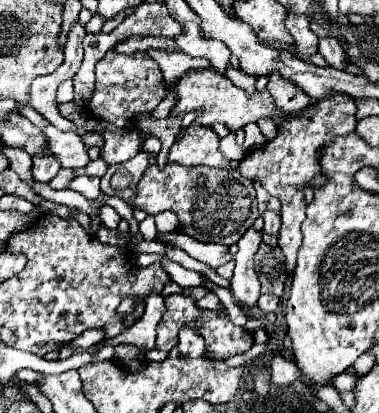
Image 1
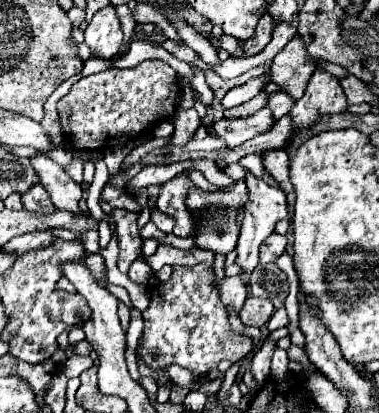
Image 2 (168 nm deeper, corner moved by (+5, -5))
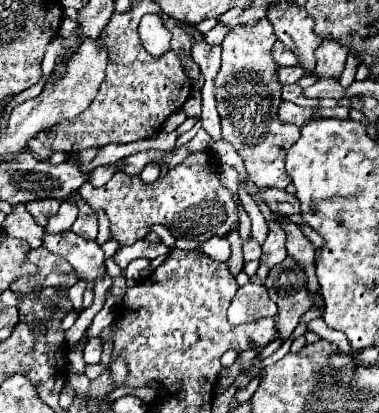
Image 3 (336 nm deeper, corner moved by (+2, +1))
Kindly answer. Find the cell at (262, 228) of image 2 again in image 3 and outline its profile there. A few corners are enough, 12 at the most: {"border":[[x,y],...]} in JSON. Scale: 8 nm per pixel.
{"border":[[267,17],[225,35],[215,99],[223,139],[257,187],[285,189],[297,125]]}

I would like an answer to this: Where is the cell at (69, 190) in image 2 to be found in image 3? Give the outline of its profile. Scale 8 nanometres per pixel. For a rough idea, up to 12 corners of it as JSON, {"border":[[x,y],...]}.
{"border":[[71,193],[67,201],[77,205],[71,231],[81,237],[97,237],[97,217],[79,193]]}

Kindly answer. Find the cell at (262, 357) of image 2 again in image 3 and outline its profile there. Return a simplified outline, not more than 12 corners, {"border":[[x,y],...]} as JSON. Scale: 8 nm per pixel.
{"border":[[287,257],[265,287],[279,307],[277,337],[285,341],[309,309],[305,275]]}

